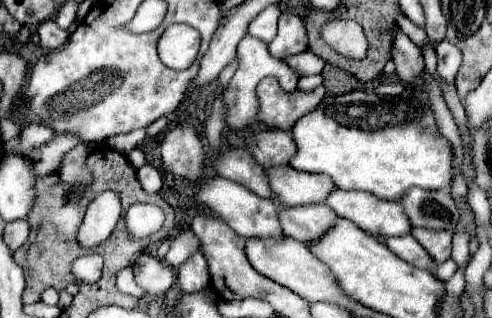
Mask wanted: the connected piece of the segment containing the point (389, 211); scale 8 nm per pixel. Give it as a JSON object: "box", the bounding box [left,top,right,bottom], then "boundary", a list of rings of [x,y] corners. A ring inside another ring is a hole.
{"box":[325,188,411,236],"boundary":[[[337,188],[327,196],[325,204],[339,218],[355,222],[355,226],[373,236],[403,236],[411,230],[399,202],[381,200],[369,192],[345,192]]]}

